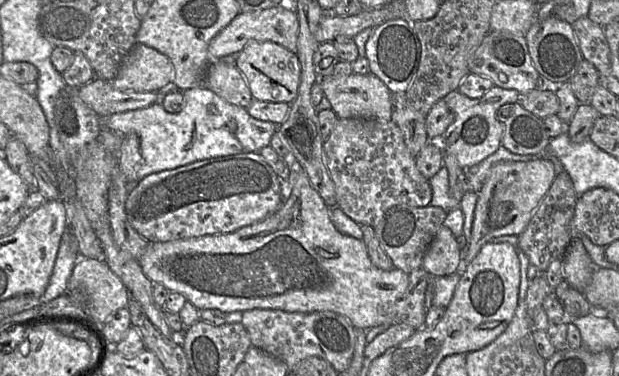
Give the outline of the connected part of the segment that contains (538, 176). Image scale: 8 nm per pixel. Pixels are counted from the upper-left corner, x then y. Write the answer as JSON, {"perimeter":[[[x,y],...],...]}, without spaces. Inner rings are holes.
{"perimeter":[[[548,159],[496,163],[478,192],[468,252],[463,259],[460,259],[456,273],[462,276],[482,246],[493,238],[521,234],[555,177],[554,165]]]}

